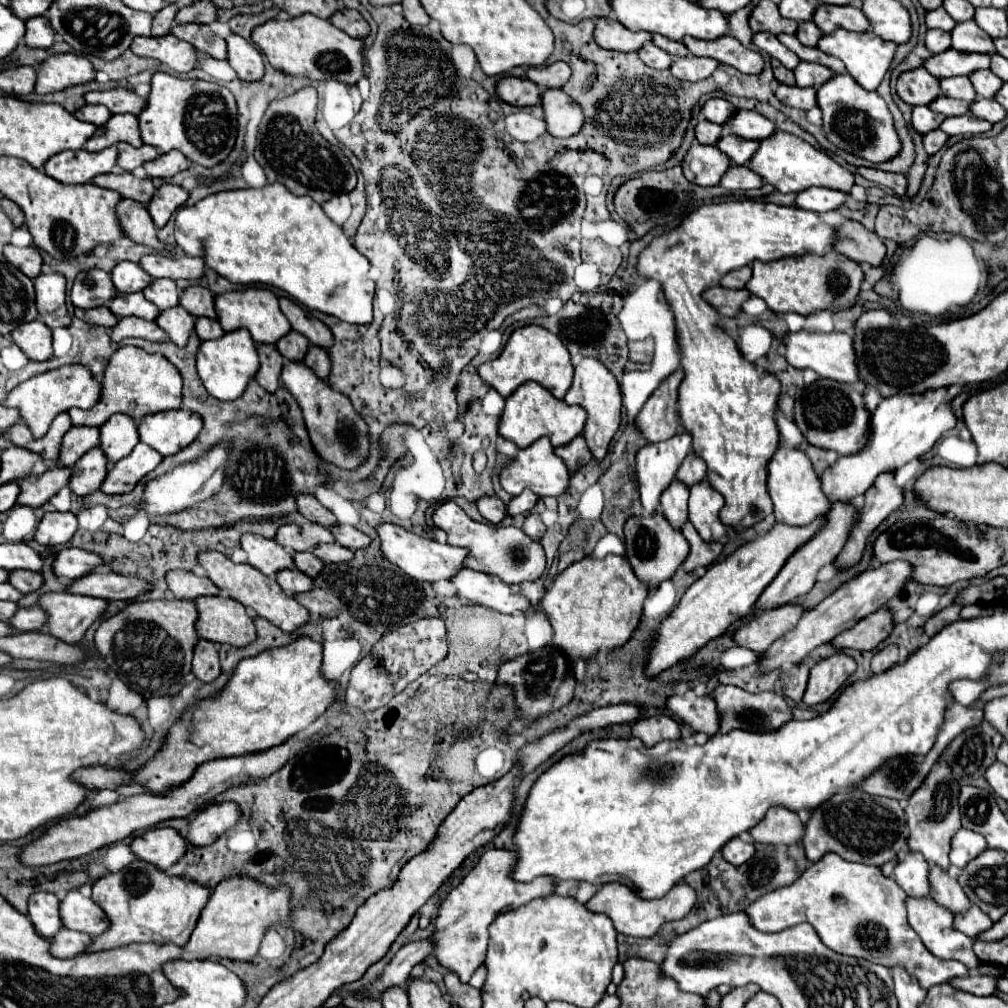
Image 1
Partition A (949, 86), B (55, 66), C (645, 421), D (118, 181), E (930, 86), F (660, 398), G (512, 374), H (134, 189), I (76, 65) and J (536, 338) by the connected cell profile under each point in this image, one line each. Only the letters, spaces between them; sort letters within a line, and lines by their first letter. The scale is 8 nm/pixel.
A
B I
C F
D H
E
G J

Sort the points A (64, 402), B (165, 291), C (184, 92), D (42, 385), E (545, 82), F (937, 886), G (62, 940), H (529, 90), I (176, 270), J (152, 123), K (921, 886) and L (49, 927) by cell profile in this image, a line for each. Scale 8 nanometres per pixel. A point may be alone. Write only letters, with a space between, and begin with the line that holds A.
A D
B
C J
E
F
G
H
I
K
L

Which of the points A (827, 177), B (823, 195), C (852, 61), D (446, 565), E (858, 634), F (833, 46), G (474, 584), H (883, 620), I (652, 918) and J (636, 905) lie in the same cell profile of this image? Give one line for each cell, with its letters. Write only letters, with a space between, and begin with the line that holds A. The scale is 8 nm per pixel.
A
B
C F
D
E H
G
I J

